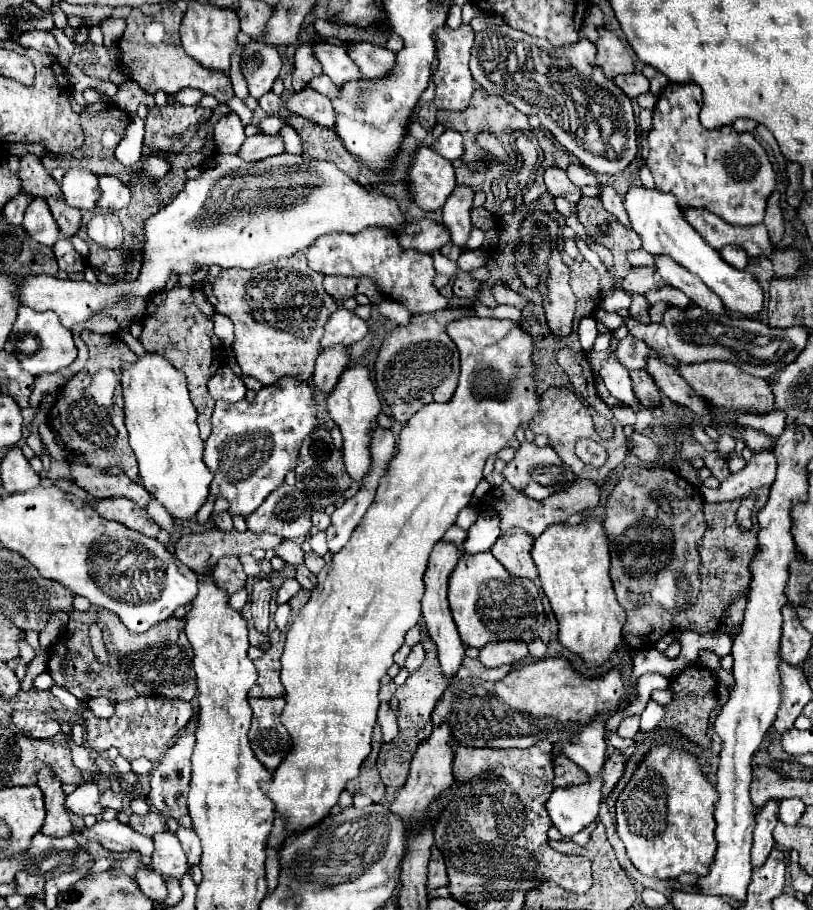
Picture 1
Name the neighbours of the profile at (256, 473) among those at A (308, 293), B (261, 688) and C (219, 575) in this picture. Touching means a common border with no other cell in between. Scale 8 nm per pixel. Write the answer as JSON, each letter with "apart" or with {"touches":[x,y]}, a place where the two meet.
{"A":{"touches":[289,375]},"B":"apart","C":"apart"}

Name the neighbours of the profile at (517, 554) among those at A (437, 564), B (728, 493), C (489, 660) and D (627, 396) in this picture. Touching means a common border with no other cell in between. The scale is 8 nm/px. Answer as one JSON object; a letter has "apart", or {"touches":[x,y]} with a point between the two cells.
{"A":"apart","B":"apart","C":"apart","D":"apart"}

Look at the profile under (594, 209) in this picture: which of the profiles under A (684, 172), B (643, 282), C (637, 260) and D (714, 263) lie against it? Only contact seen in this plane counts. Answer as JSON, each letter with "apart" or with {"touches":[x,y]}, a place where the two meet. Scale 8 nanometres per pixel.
{"A":"apart","B":{"touches":[627,274]},"C":{"touches":[627,257]},"D":{"touches":[637,234]}}

